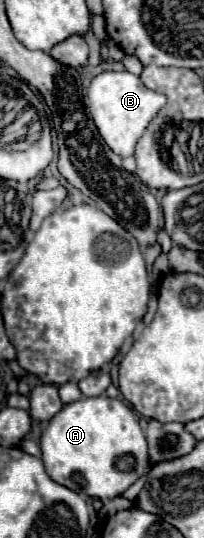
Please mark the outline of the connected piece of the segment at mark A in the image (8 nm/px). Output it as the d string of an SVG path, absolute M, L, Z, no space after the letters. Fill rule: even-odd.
M84 397L64 405L40 437L46 473L60 485L96 497L100 501L122 495L140 479L148 463L146 437L134 411L120 399Z

